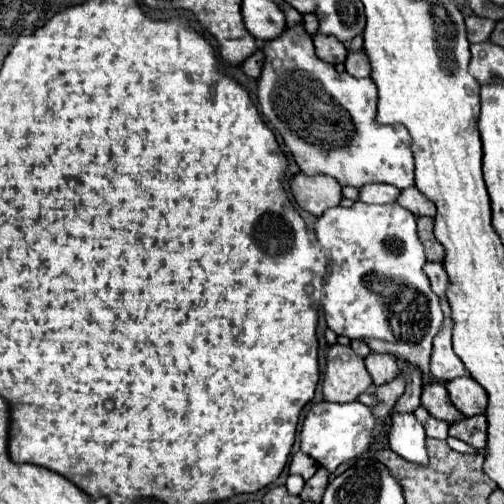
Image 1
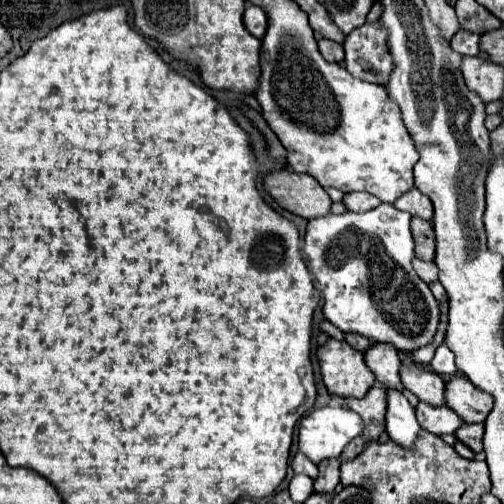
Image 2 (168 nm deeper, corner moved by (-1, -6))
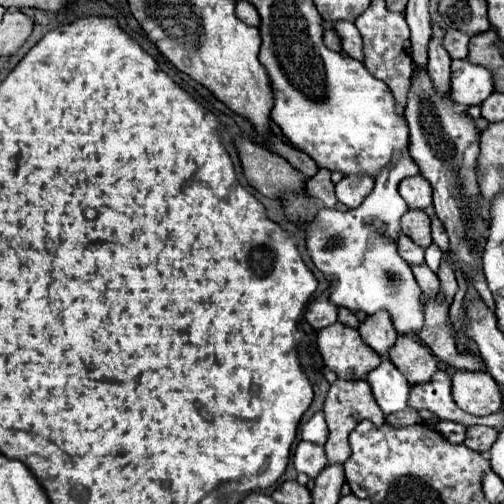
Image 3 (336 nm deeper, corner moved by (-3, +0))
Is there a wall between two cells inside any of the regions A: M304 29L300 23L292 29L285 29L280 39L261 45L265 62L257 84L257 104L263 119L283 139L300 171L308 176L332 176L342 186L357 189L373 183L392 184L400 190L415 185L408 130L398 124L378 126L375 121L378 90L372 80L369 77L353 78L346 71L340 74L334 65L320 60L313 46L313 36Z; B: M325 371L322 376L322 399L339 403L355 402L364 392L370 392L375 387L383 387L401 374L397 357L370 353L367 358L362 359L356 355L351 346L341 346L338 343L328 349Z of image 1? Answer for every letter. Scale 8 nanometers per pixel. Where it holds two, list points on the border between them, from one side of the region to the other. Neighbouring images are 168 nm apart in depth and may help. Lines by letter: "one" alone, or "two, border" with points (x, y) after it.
A: one
B: two, border (364, 359), (365, 369), (369, 373), (373, 387)

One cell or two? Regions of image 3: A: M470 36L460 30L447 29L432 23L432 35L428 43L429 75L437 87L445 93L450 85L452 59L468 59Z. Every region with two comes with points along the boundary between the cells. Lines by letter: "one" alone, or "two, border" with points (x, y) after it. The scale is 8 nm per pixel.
A: two, border (447, 29), (443, 39), (443, 46), (452, 58)

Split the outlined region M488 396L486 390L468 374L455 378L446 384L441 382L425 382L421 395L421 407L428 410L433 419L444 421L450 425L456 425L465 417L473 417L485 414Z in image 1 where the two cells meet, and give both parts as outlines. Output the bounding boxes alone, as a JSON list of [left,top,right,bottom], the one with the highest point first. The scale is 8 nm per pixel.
[[446,374,488,417],[421,382,465,425]]

